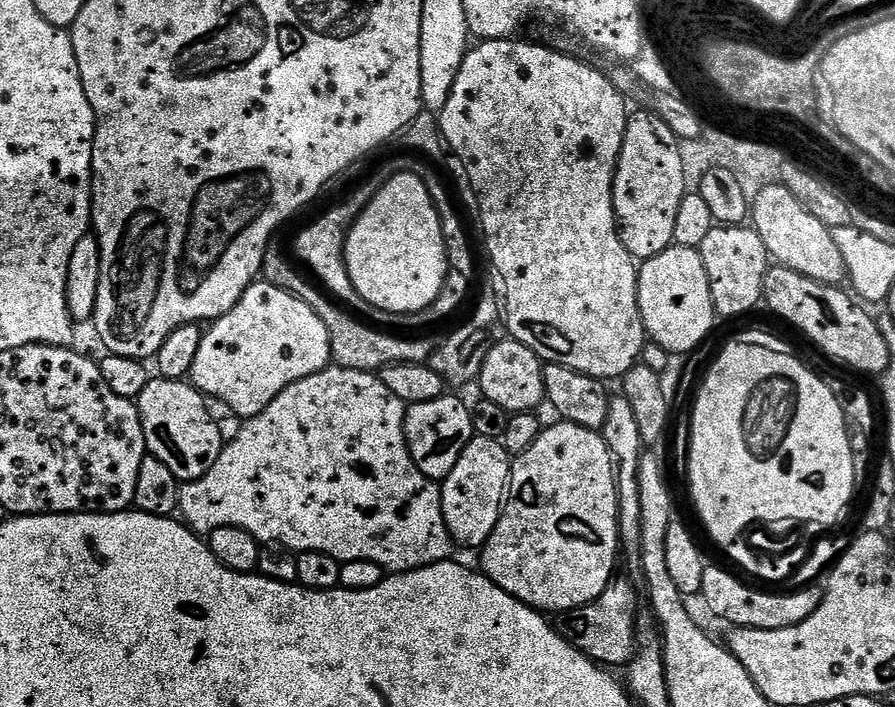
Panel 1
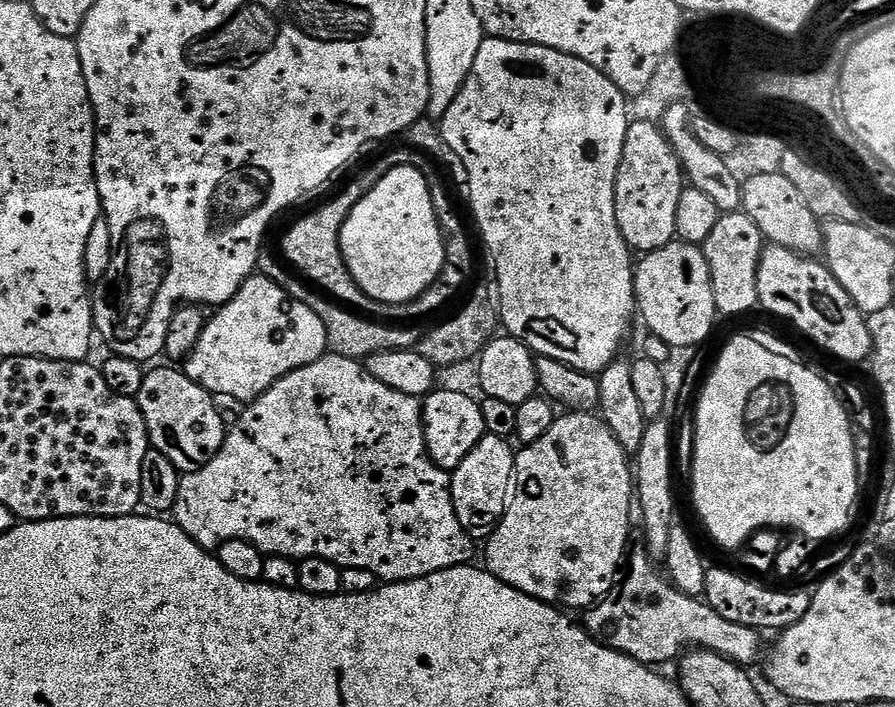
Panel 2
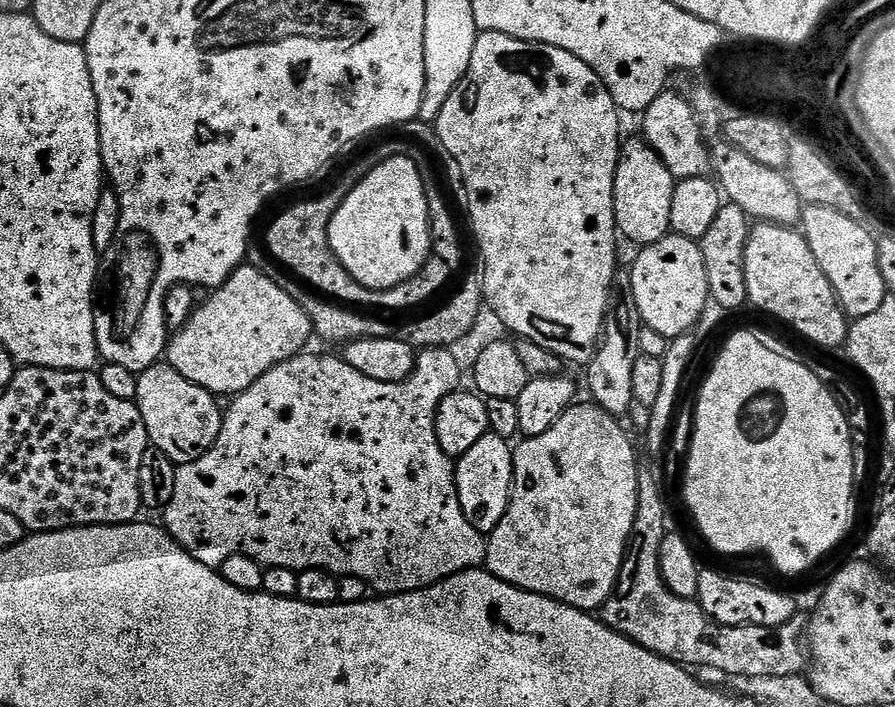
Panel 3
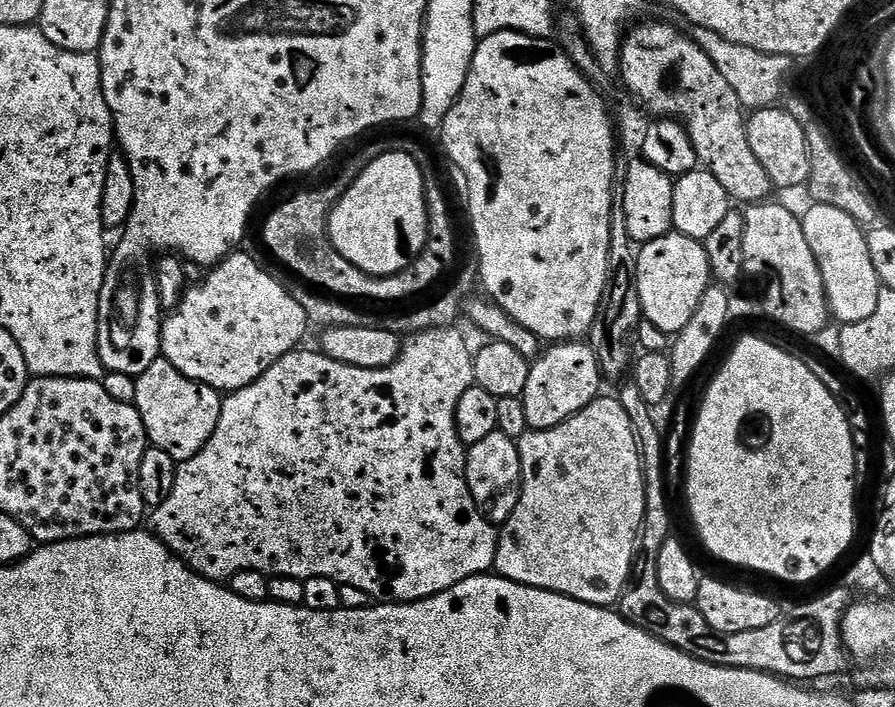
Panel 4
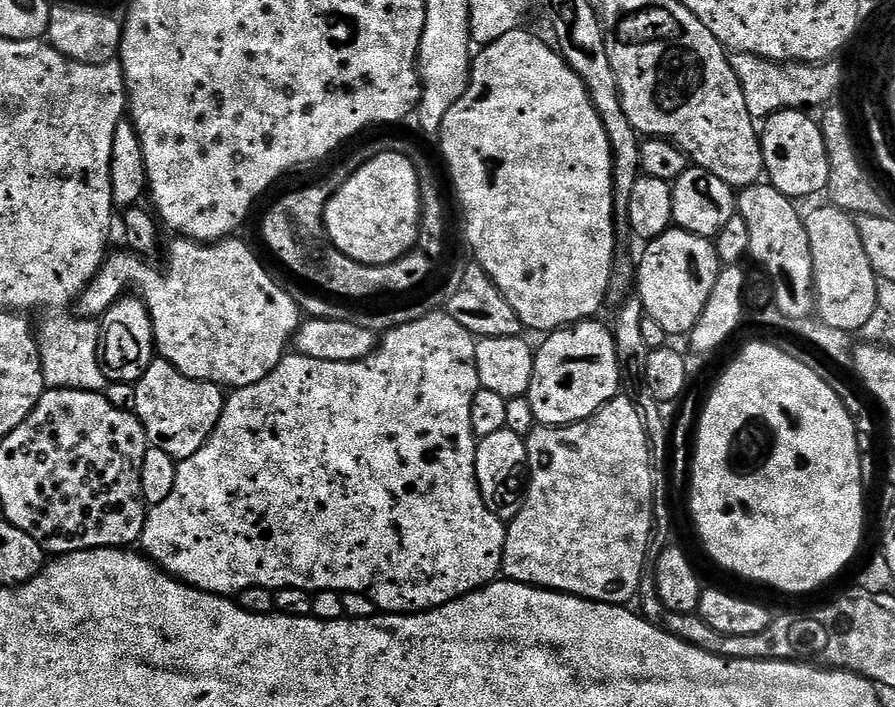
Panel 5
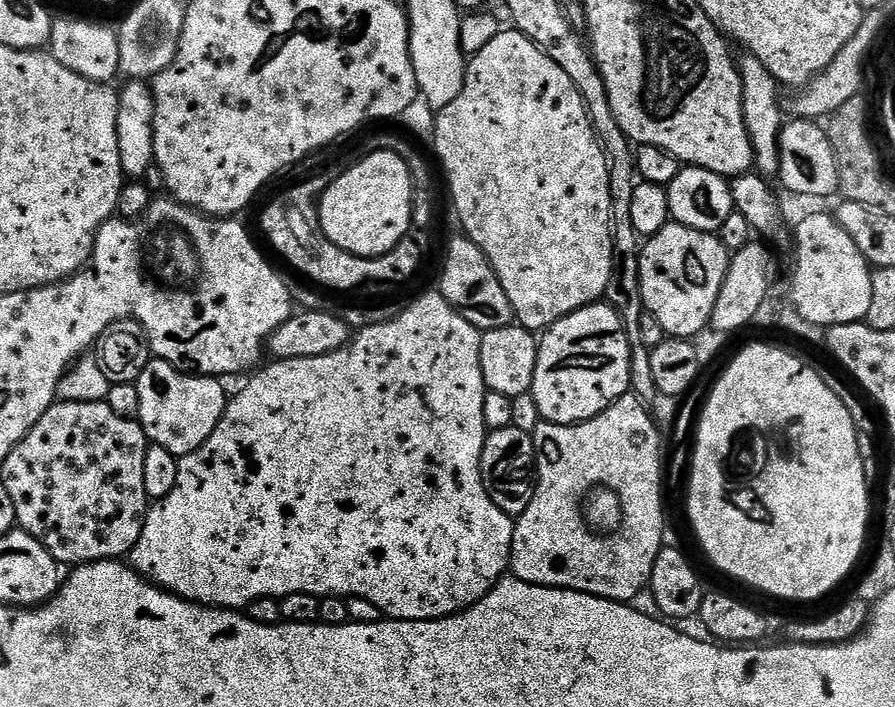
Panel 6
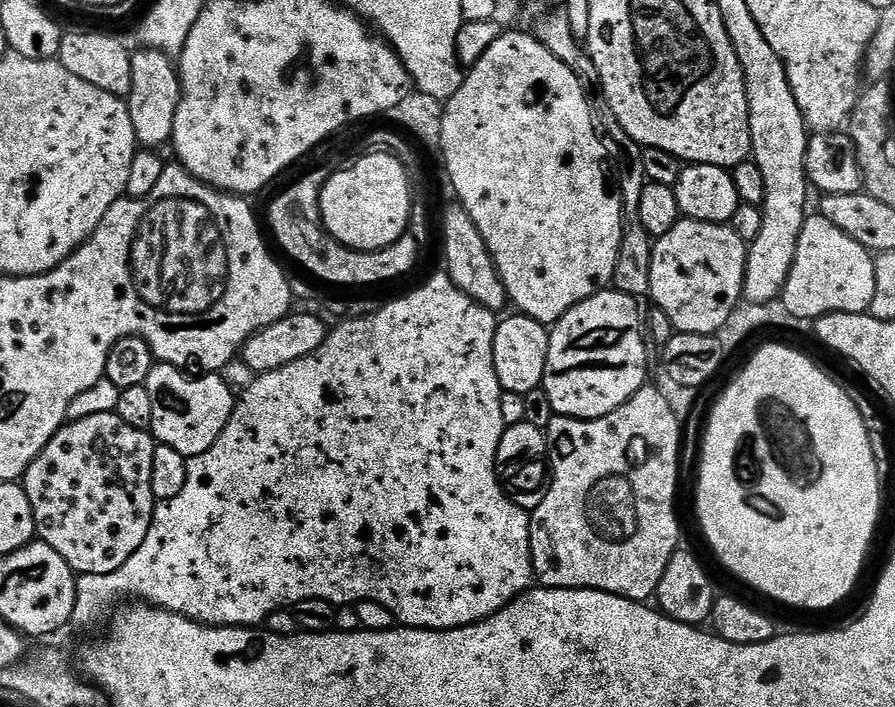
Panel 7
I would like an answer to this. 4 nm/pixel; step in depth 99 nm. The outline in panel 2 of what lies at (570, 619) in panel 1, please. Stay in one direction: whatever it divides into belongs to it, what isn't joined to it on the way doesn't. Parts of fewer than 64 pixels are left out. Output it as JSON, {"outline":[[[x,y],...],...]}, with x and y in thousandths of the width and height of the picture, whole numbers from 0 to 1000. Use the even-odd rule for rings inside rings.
{"outline":[[[711,803],[707,809],[699,809],[684,827],[674,849],[651,867],[651,887],[668,909],[725,942],[746,939],[765,919],[777,917],[800,922],[828,942],[837,942],[845,932],[850,932],[850,895],[846,890],[825,885],[825,880],[807,874],[807,868],[799,866],[785,847],[758,836],[728,803]]]}

